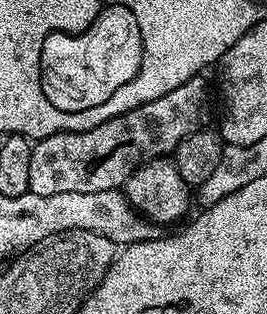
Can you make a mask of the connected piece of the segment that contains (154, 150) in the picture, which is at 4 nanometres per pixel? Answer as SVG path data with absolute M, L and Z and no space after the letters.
M196 74L188 81L184 81L184 85L176 85L172 93L164 93L164 97L156 97L156 101L136 105L136 109L120 113L87 131L57 131L55 135L37 140L32 146L32 161L28 172L29 194L112 191L121 188L132 172L149 159L169 156L178 148L180 141L184 141L184 137L207 126L206 106L210 103L210 95L206 92L206 83L202 78L201 74Z

